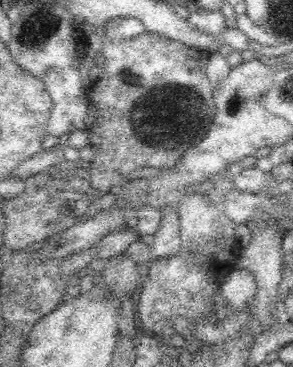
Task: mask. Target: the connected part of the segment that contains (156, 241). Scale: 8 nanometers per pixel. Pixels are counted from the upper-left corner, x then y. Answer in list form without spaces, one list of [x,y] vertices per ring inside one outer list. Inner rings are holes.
[[[166,206],[160,210],[161,225],[154,235],[143,237],[149,248],[152,260],[175,257],[181,250],[180,220],[175,206]]]

